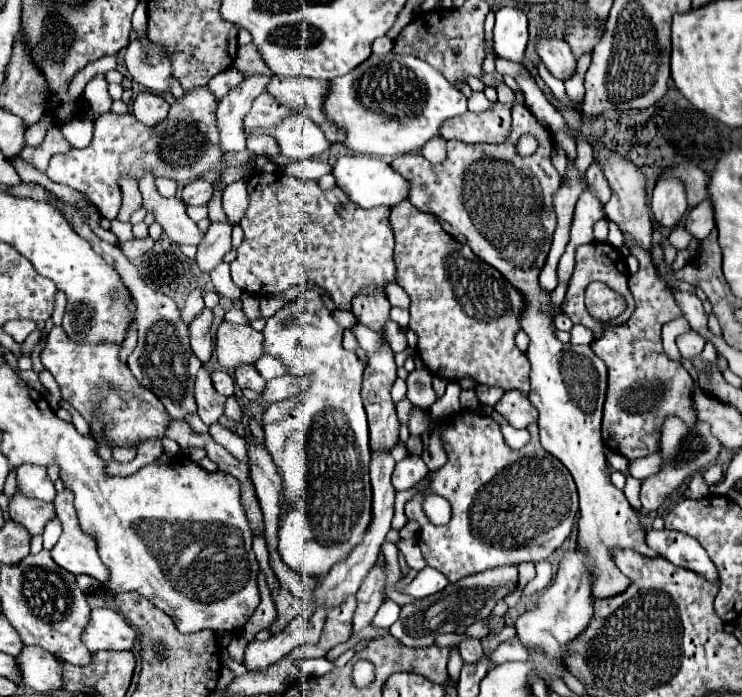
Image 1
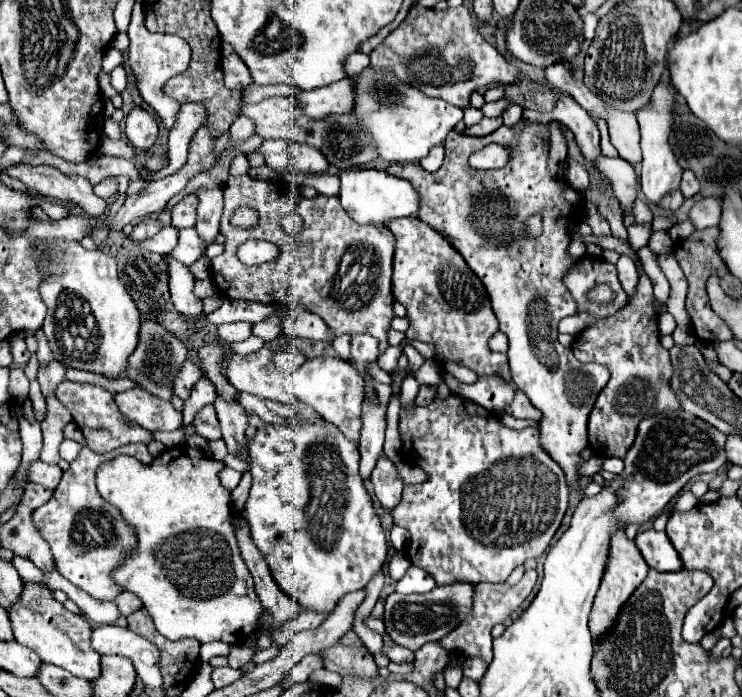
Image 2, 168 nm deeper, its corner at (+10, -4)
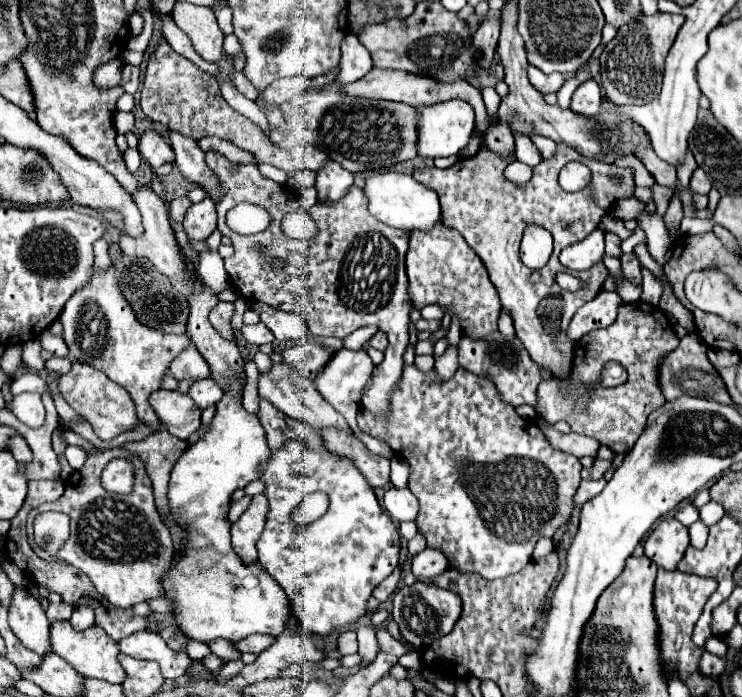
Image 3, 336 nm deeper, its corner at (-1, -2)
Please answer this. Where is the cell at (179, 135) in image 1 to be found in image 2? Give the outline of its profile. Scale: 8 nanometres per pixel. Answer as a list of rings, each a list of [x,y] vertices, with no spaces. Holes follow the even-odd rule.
[[[13,164],[3,168],[3,172],[11,178],[21,180],[29,190],[35,190],[45,198],[53,198],[63,204],[75,204],[89,216],[105,214],[105,200],[93,194],[87,178],[65,176],[57,168],[29,164]]]

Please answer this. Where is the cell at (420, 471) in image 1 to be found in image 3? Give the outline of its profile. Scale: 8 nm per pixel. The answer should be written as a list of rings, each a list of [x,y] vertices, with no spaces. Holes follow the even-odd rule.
[[[388,488],[384,494],[384,506],[388,514],[398,522],[414,520],[418,514],[418,500],[408,488]]]

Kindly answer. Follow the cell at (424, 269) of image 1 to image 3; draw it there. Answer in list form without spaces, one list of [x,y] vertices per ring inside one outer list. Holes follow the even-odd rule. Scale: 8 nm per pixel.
[[[440,222],[432,230],[412,230],[410,248],[406,254],[406,272],[410,280],[410,300],[416,310],[438,304],[452,318],[460,320],[462,334],[468,334],[468,338],[472,336],[476,340],[498,330],[498,318],[502,310],[500,298],[482,260],[458,230],[446,228]]]

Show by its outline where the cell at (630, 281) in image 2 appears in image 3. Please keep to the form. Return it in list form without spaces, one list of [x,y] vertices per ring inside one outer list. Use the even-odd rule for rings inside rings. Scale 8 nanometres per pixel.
[[[642,268],[642,300],[656,306],[660,296],[662,296],[662,286],[658,284],[658,280],[650,270]]]

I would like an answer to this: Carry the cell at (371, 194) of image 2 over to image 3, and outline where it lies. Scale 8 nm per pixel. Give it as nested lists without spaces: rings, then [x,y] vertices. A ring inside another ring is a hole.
[[[378,172],[366,178],[364,196],[368,198],[368,212],[394,228],[400,230],[430,230],[436,222],[440,222],[440,204],[434,190],[422,186],[408,174],[400,172]]]

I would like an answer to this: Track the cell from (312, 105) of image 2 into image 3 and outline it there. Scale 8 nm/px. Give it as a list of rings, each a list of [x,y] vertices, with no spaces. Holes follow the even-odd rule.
[[[372,68],[364,78],[352,82],[352,84],[344,84],[342,86],[344,94],[352,94],[352,98],[368,98],[368,100],[390,100],[390,102],[404,102],[408,106],[422,106],[422,104],[436,104],[436,102],[444,102],[444,100],[452,100],[452,98],[462,98],[466,102],[470,102],[476,110],[476,125],[481,133],[480,148],[486,146],[484,136],[490,123],[486,120],[486,108],[480,88],[474,88],[472,84],[458,80],[454,84],[444,84],[444,82],[436,82],[432,78],[424,78],[424,76],[414,76],[414,74],[404,74],[400,70],[380,70],[380,68]]]

